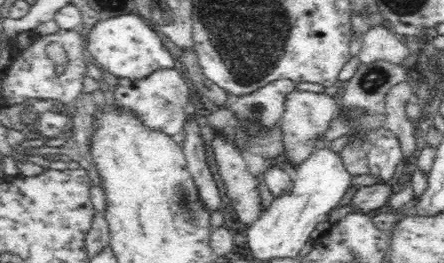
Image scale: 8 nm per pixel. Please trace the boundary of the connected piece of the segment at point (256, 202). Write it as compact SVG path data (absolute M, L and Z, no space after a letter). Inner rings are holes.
M210 134L208 142L213 146L215 163L225 184L225 193L240 222L249 227L264 212L257 188L259 182L251 175L245 159L230 139Z

